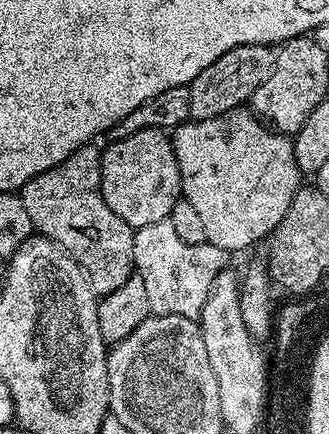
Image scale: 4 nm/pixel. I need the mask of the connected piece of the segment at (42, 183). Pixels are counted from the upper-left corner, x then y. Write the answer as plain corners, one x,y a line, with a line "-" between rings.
96,145
79,147
77,151
70,153
70,157
66,157
66,161
62,161
58,165
46,169
46,173
38,173
38,177
34,177
25,187
20,188
18,194
22,205
26,205
26,213
30,213
30,221
32,222
33,228
35,228
43,238
50,239
53,243
58,244
59,247
83,269
84,276
88,278
88,283
92,286
92,291
98,297
103,297
114,293
114,289
120,288
120,286
134,274
134,237
136,233
129,223
122,221
122,217
118,217
114,213
114,209
110,209
110,205
106,205
106,201
102,197
102,193
100,192
100,153
101,148
99,146
96,147

